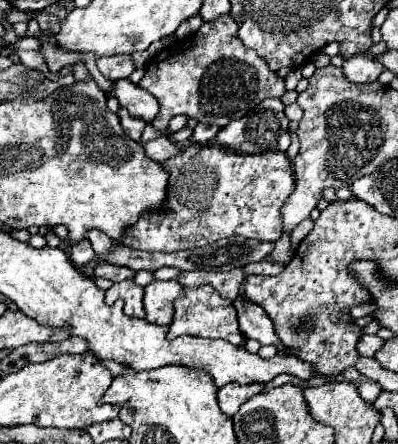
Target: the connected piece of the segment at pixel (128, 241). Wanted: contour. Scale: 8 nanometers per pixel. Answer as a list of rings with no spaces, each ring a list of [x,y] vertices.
[[[186,144],[184,152],[162,166],[170,174],[166,208],[158,214],[144,212],[116,244],[146,252],[178,252],[230,236],[256,240],[278,240],[282,236],[282,206],[294,192],[292,166],[286,154],[278,150],[238,154],[212,144]]]

